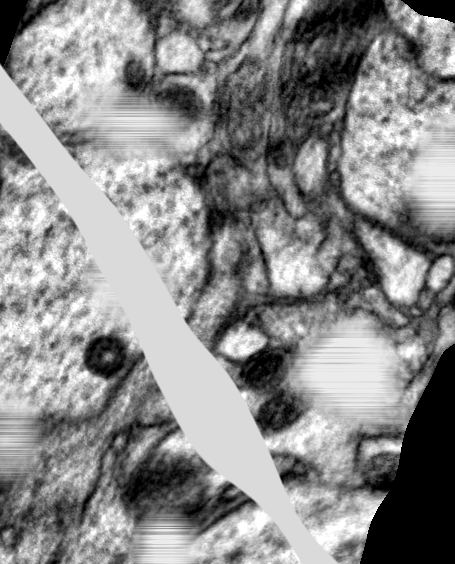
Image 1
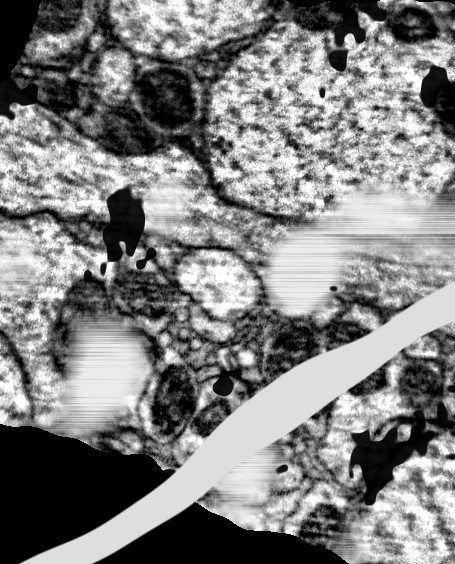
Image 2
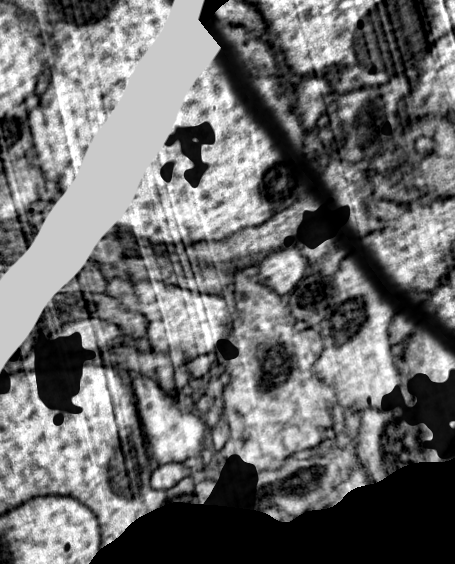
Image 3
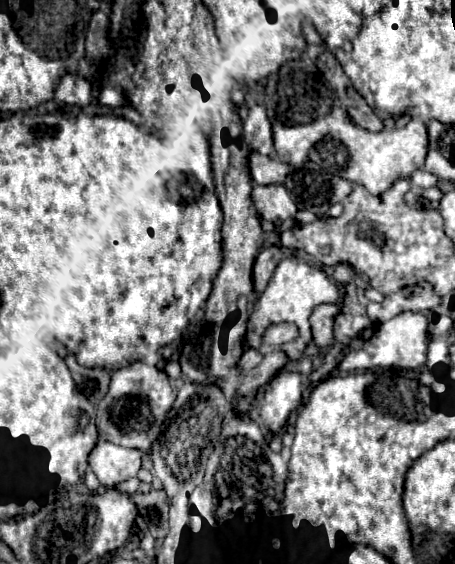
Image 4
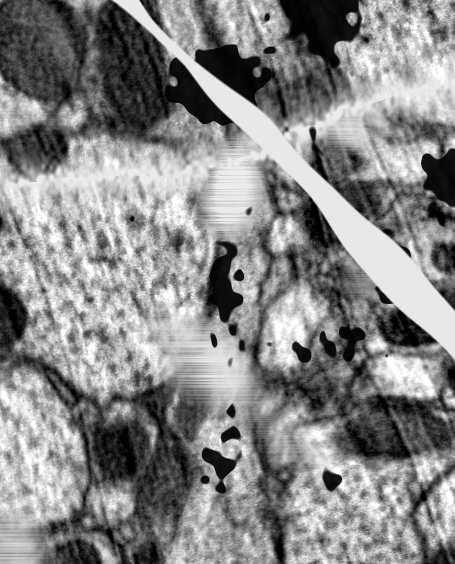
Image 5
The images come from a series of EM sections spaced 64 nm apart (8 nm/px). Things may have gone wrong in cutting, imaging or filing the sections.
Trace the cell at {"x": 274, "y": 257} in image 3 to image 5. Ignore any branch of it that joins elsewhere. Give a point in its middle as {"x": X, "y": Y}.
{"x": 287, "y": 237}

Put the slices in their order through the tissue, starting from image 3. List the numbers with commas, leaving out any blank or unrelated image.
3, 1, 4, 5, 2

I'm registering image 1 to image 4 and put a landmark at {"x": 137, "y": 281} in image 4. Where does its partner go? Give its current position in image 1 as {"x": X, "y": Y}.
{"x": 138, "y": 224}

